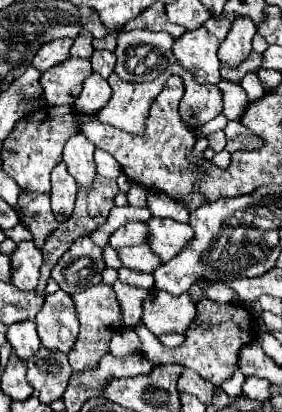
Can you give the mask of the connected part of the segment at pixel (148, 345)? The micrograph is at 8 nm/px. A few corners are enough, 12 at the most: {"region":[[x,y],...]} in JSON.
{"region":[[204,299],[186,343],[136,333],[154,365],[180,363],[216,387],[254,339],[244,307]]}

